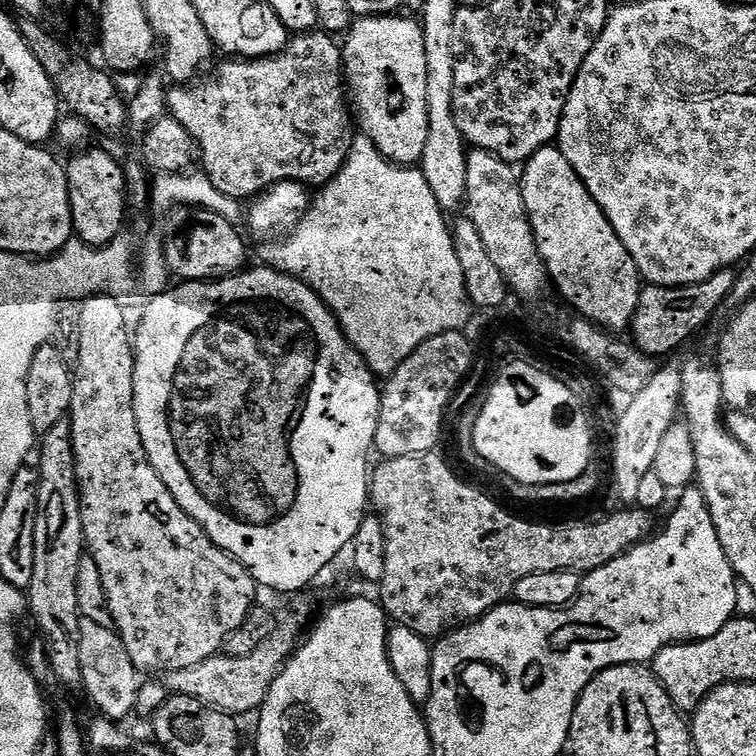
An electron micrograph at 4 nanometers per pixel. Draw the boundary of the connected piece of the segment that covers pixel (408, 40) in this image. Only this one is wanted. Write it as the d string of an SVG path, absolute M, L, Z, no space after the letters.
M404 14L366 16L357 19L342 40L344 79L359 131L371 138L374 146L393 164L416 166L426 149L428 106L426 102L426 46L421 21L407 20Z

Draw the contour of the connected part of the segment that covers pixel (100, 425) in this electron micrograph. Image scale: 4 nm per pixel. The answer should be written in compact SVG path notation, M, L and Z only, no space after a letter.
M100 293L85 297L78 308L80 365L77 363L74 368L70 419L82 502L84 542L90 549L90 555L98 562L112 623L134 666L144 674L167 674L186 666L198 666L198 662L206 662L206 658L217 655L223 649L226 638L230 638L230 634L246 622L246 614L250 614L257 603L258 585L241 560L236 560L216 545L204 532L204 527L182 510L146 454L142 434L138 430L138 418L134 414L134 336L119 300L115 295Z

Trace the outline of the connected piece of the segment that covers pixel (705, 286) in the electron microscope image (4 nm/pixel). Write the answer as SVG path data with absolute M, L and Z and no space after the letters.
M723 268L701 284L673 288L648 284L641 291L636 313L632 315L631 339L645 356L661 358L670 355L675 348L682 347L720 307L723 309L727 305L735 281L736 272L732 268Z

